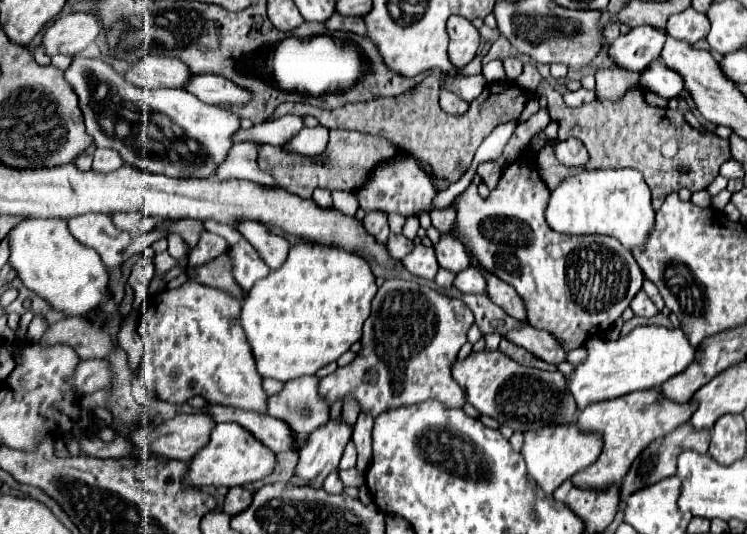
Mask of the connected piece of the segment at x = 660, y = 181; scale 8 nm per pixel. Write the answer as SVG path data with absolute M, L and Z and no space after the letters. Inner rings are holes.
M543 80L535 90L535 96L541 94L547 96L551 120L559 122L557 138L563 140L573 136L587 146L591 160L586 168L637 168L645 176L647 186L651 188L655 210L671 192L677 192L681 188L689 188L691 192L707 188L717 176L719 166L731 158L729 140L713 132L699 132L685 120L685 114L691 112L685 98L677 98L677 110L655 108L645 102L641 88L631 88L619 102L595 100L579 108L567 108L563 96L547 80ZM665 142L673 142L675 146L673 152L669 152L667 156L663 156L661 152L661 146ZM683 168L687 168L687 172L683 172Z

